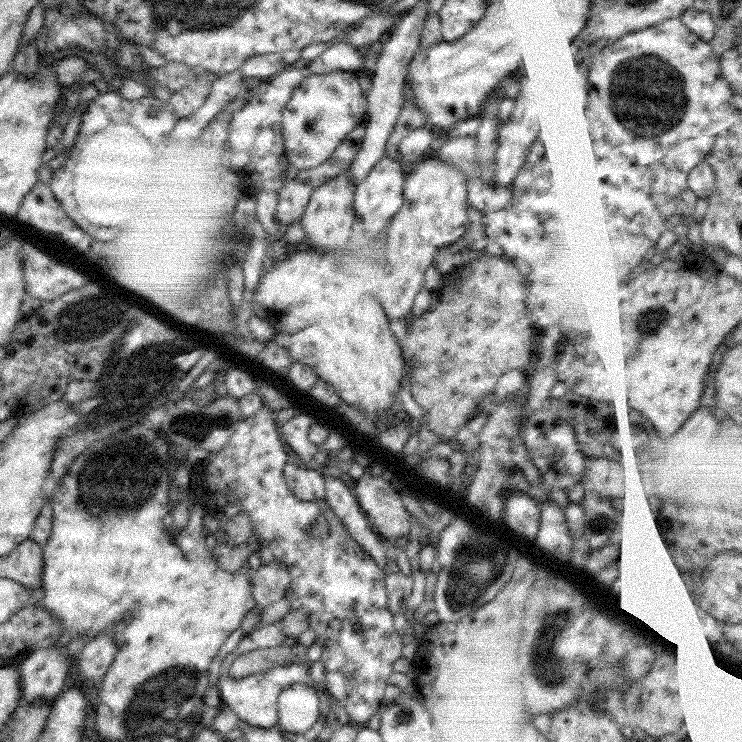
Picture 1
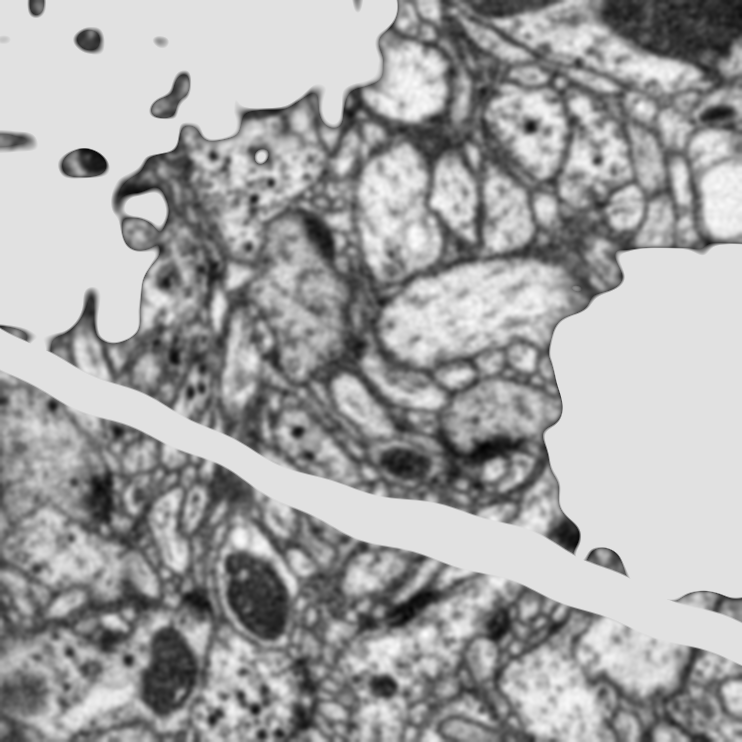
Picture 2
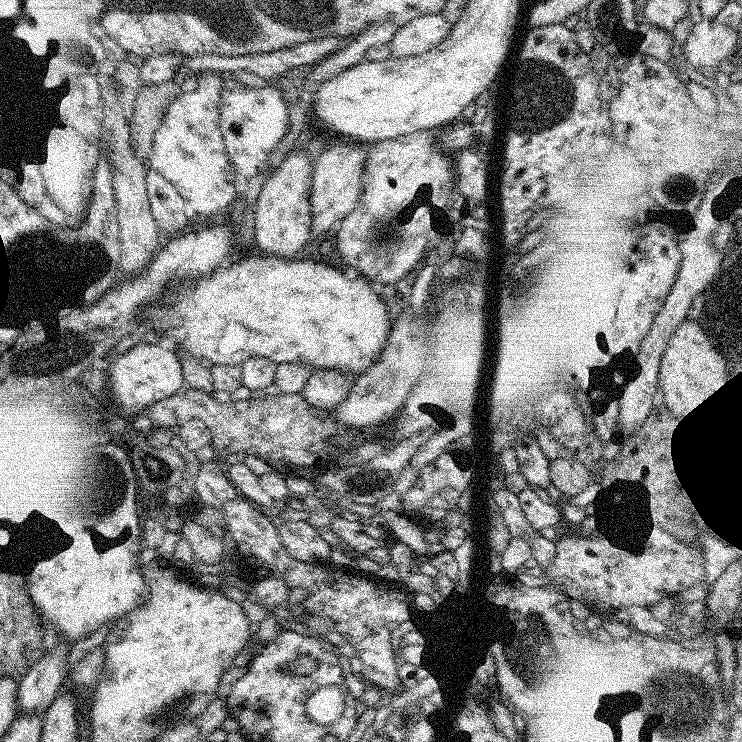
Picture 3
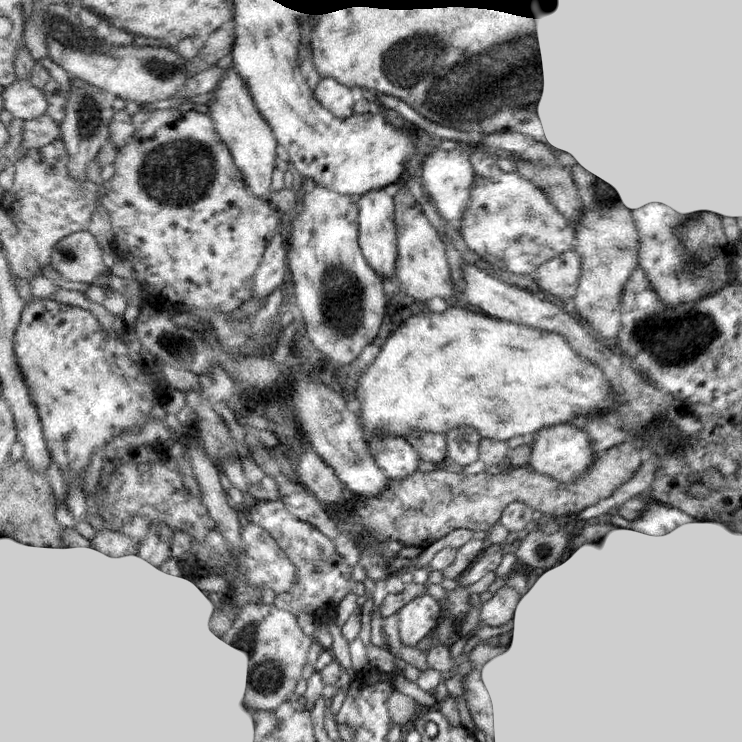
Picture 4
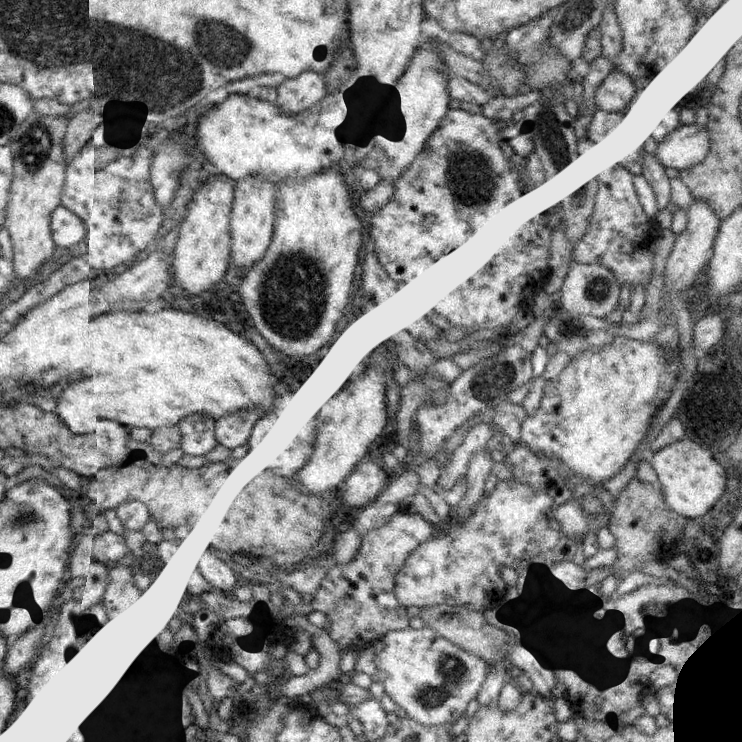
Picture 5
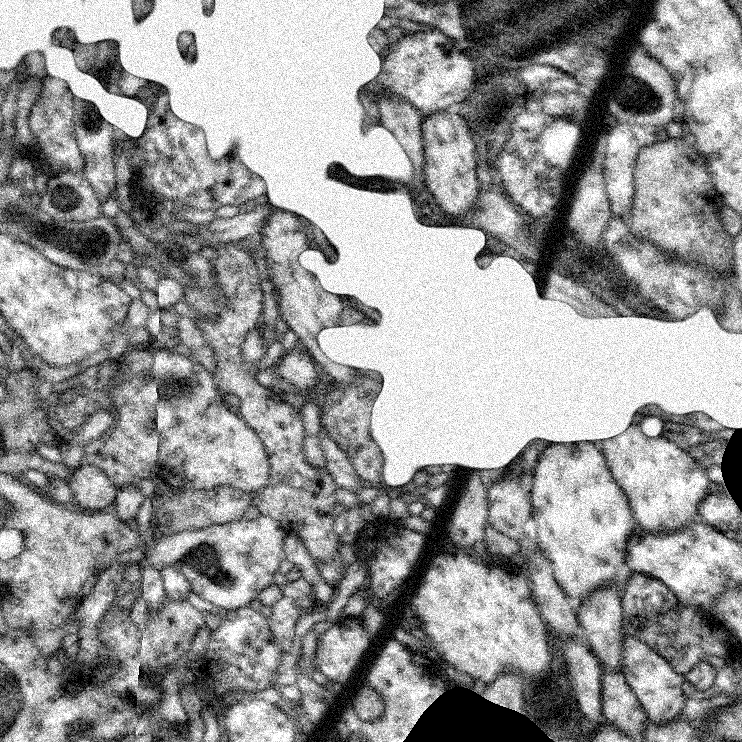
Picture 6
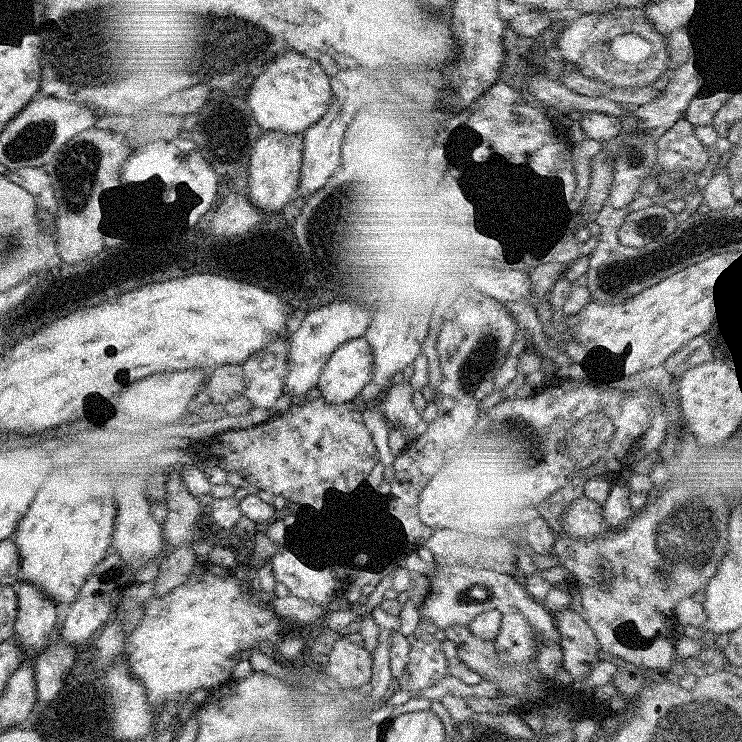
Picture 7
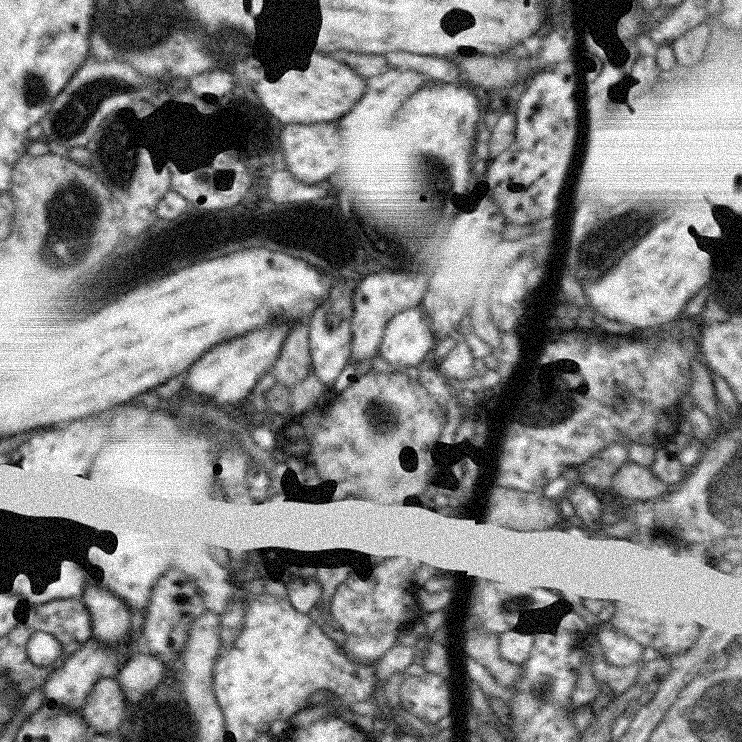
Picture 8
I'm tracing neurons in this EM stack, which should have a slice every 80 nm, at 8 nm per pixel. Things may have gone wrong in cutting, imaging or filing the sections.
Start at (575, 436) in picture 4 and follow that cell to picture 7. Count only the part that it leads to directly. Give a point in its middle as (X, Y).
(160, 399)

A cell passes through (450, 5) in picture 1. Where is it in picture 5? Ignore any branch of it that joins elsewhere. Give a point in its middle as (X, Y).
(296, 95)

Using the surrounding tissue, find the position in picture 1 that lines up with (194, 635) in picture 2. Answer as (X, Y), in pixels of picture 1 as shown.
(538, 615)

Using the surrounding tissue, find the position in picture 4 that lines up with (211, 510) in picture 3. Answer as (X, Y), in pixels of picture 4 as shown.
(492, 580)

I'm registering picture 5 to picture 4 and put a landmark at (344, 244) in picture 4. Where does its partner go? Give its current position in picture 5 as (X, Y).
(288, 245)

